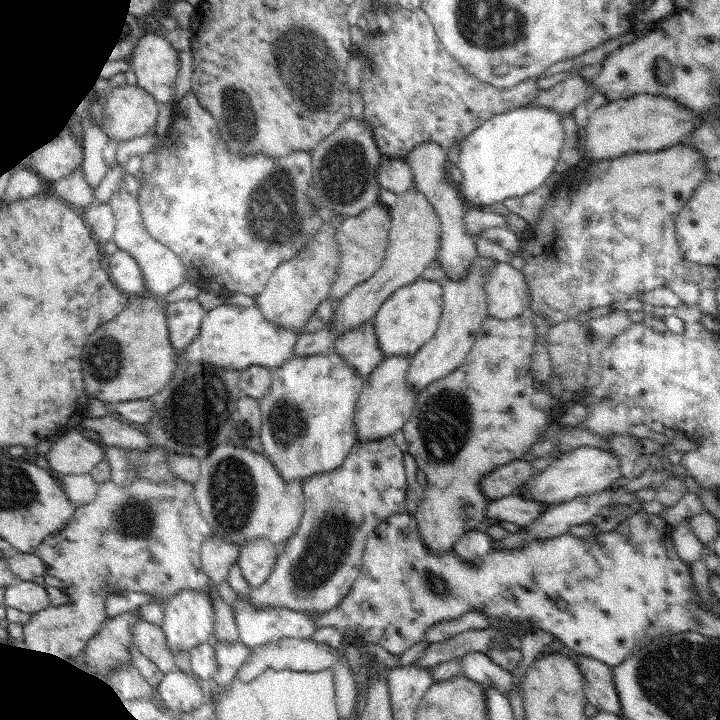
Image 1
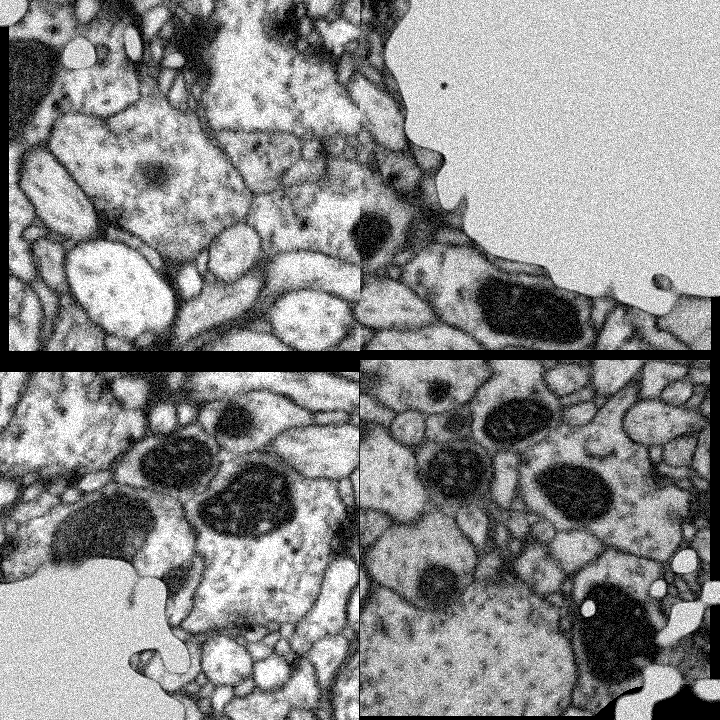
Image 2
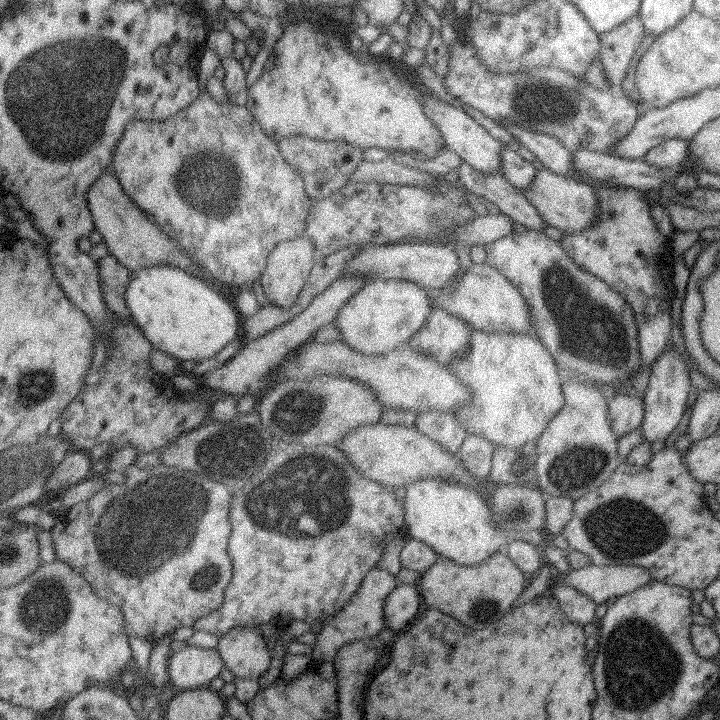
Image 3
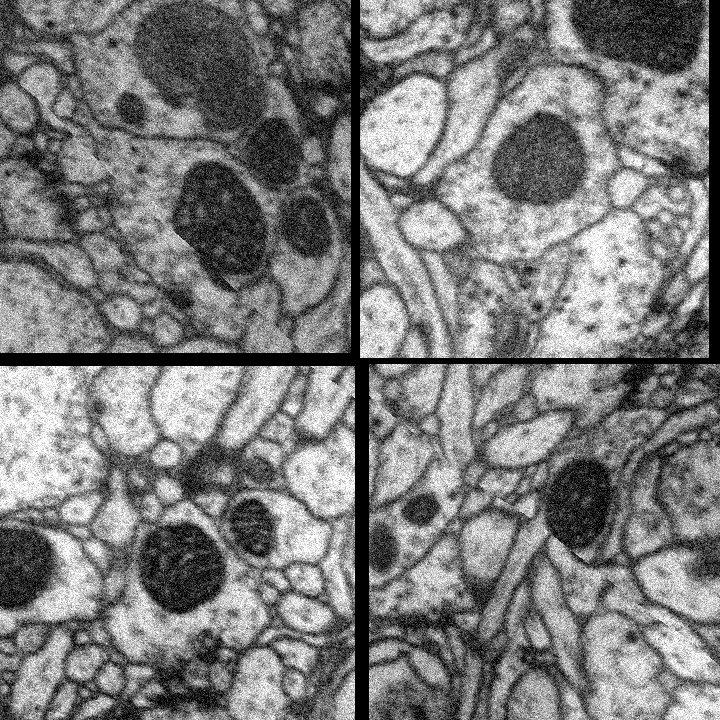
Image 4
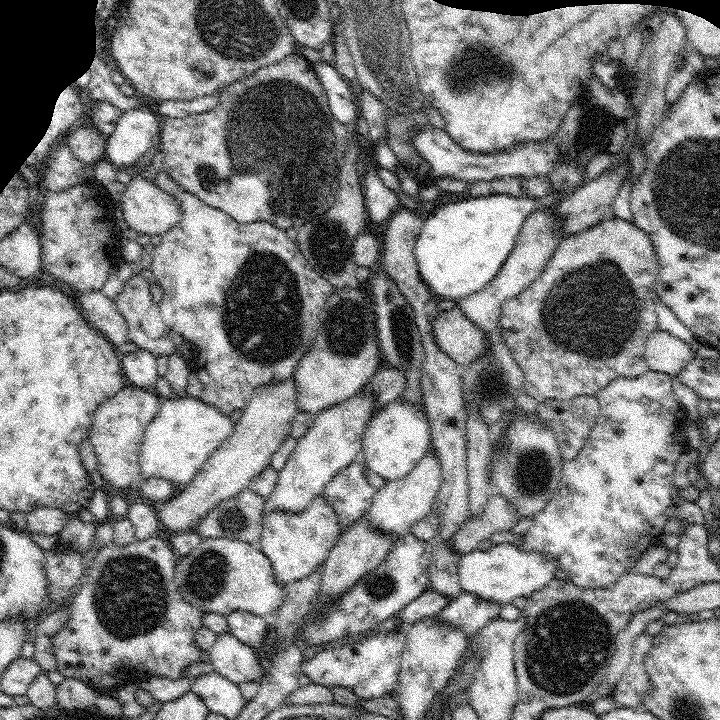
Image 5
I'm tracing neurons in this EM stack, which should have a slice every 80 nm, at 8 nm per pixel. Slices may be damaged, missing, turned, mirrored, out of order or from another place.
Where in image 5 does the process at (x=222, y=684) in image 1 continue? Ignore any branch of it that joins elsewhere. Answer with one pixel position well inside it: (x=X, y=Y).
(x=221, y=697)

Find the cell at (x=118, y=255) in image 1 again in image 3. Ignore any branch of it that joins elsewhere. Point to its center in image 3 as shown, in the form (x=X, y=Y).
(x=403, y=606)

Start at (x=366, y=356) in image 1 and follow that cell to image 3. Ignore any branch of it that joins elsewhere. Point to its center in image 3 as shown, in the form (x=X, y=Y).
(x=442, y=334)

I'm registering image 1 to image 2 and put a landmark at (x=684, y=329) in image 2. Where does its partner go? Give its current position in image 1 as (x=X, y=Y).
(x=259, y=690)

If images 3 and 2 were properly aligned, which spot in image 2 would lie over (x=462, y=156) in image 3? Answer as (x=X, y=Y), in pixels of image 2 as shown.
(x=383, y=152)

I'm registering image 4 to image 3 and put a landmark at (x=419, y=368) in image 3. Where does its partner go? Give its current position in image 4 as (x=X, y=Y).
(x=326, y=343)

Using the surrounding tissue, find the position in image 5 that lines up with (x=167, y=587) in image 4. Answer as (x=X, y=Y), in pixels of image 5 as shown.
(x=115, y=614)

